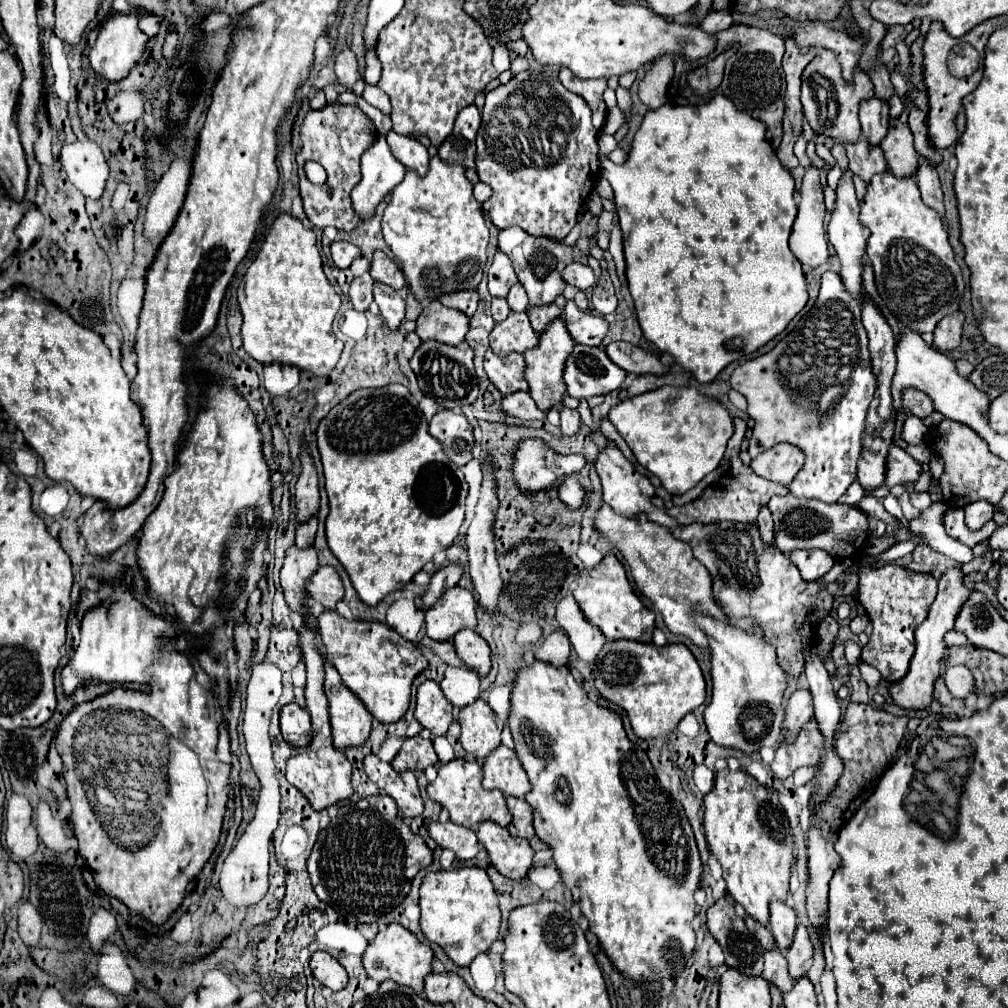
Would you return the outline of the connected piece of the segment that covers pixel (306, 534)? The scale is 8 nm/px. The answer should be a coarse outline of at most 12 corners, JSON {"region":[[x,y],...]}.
{"region":[[317,514],[297,522],[297,546],[313,542]]}

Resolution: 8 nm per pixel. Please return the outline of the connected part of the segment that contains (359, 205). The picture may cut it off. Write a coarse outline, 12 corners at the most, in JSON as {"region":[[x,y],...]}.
{"region":[[377,138],[361,156],[351,192],[357,216],[369,220],[403,180],[405,168]]}

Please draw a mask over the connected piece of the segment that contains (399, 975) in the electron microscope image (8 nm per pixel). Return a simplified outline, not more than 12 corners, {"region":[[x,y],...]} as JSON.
{"region":[[393,922],[363,954],[377,982],[421,994],[433,950]]}

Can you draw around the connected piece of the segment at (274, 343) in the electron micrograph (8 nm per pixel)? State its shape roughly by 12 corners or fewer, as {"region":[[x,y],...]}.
{"region":[[281,214],[239,288],[245,352],[329,376],[341,306]]}

